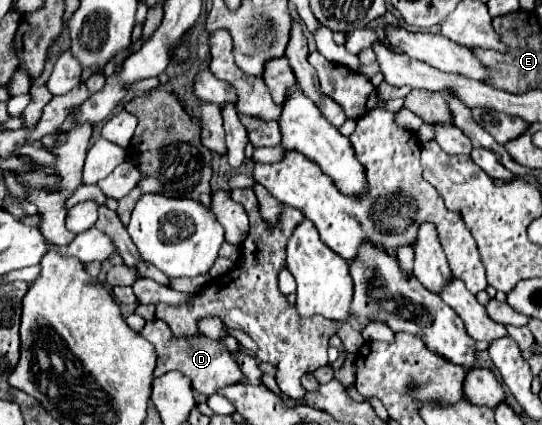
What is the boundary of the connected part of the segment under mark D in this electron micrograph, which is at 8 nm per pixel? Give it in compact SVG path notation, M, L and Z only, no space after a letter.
M156 318L148 320L140 334L156 346L156 354L158 354L158 364L154 370L156 378L170 372L170 370L184 372L184 376L188 376L192 380L194 390L204 396L212 396L224 386L246 382L246 376L240 372L240 366L234 360L232 352L222 344L224 338L212 340L212 338L204 336L202 332L198 332L196 336L190 336L190 338L176 338L172 334L172 330L168 328L168 324L164 324L162 320L156 320Z

